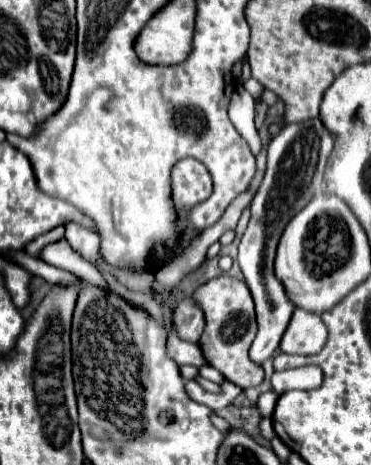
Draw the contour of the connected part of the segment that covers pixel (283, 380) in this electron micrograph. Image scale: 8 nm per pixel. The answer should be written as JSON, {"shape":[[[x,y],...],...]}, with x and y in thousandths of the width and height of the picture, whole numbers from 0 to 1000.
{"shape":[[[854,785],[736,802],[730,811],[733,834],[752,849],[779,837],[822,837],[822,841],[854,837],[865,832],[865,824],[871,824],[871,798]]]}

